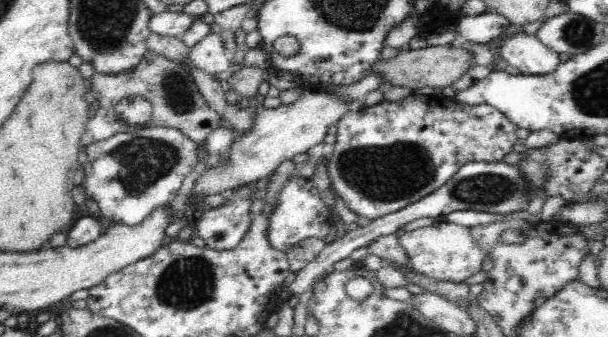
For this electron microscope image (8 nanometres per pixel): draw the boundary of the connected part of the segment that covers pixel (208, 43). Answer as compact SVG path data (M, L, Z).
M218 31L208 34L202 41L196 43L191 48L190 56L193 65L209 75L220 74L232 66Z

